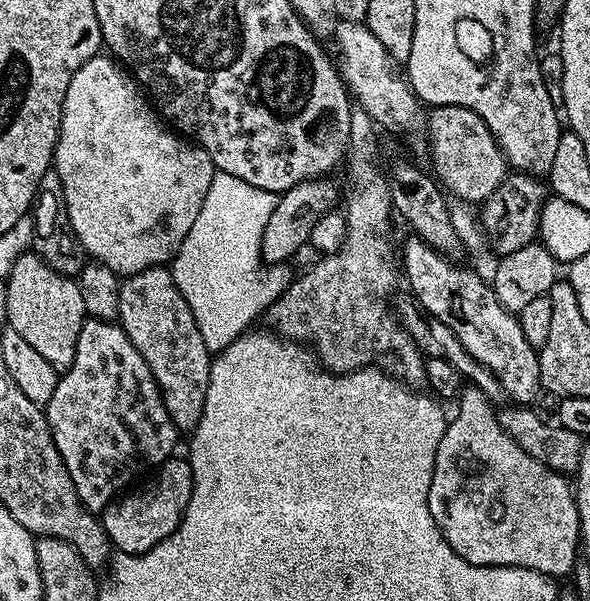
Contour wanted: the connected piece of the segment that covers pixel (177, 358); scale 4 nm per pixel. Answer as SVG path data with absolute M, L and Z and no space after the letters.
M154 267L128 274L121 283L116 320L131 339L131 343L135 343L139 355L143 355L147 367L151 367L157 386L161 388L163 403L174 423L177 424L178 430L192 430L197 420L201 418L201 412L205 406L211 364L211 352L209 353L211 345L203 339L203 335L199 335L199 323L195 323L195 319L191 317L191 307L187 299L183 299L183 295L175 287L172 272L165 267Z

